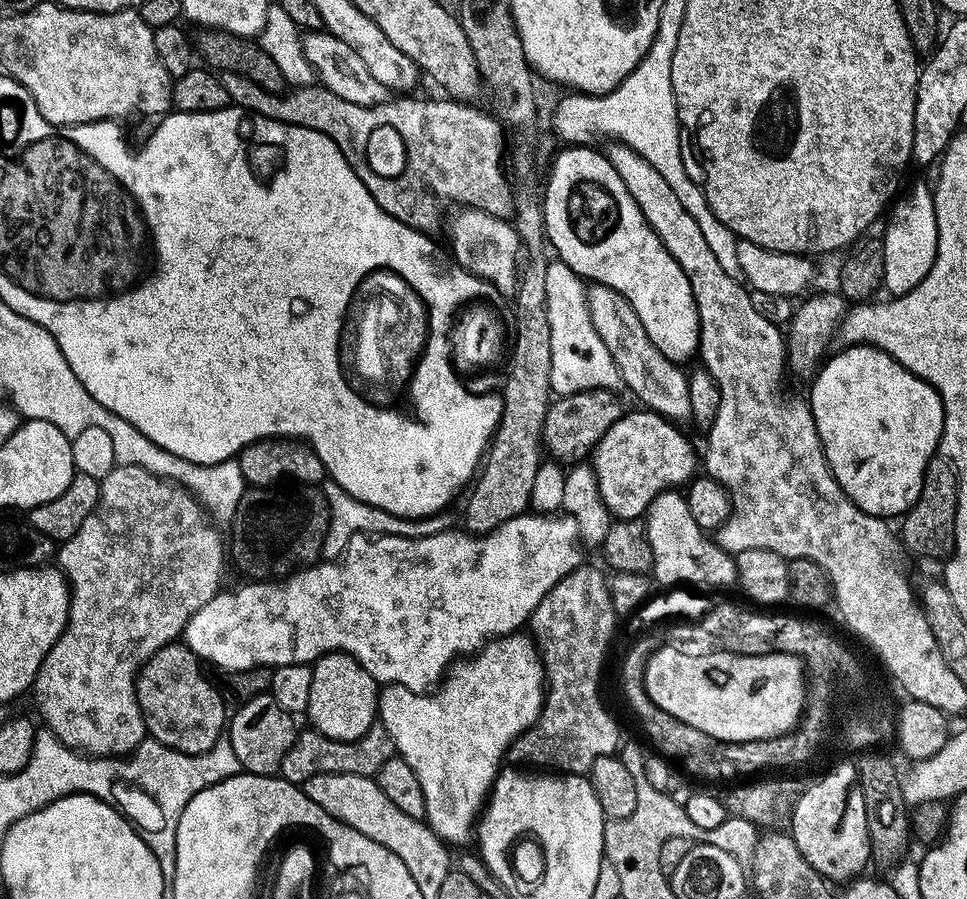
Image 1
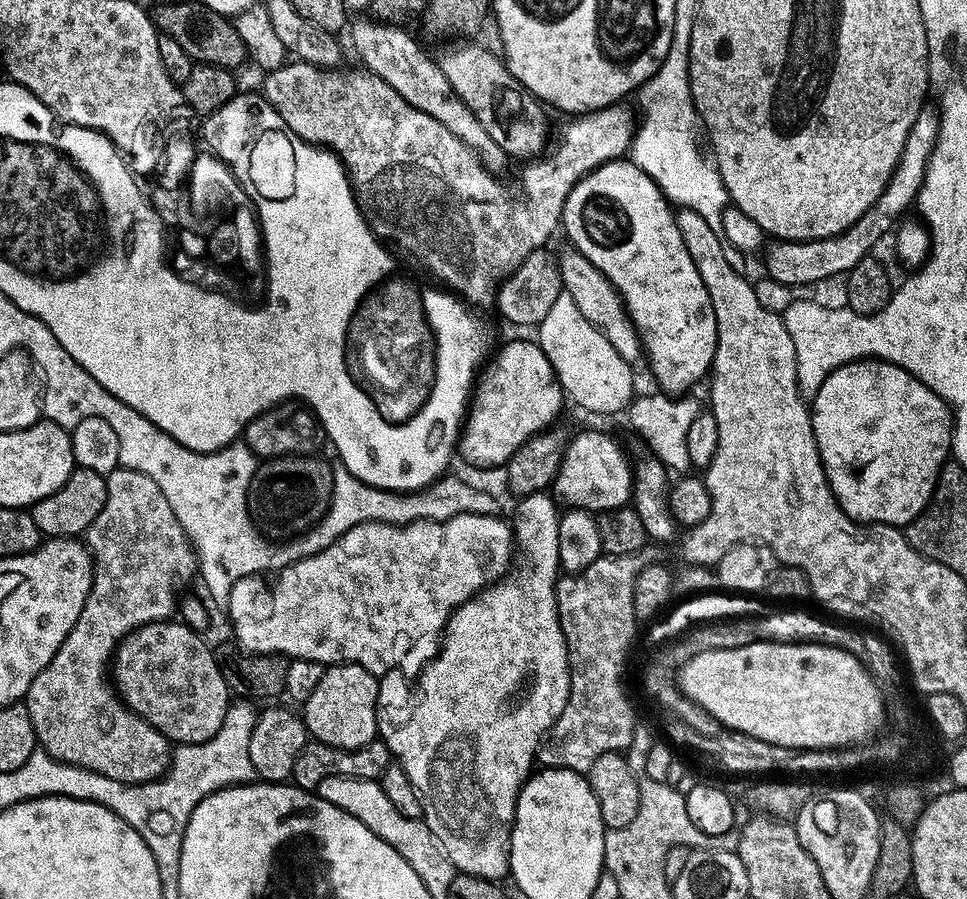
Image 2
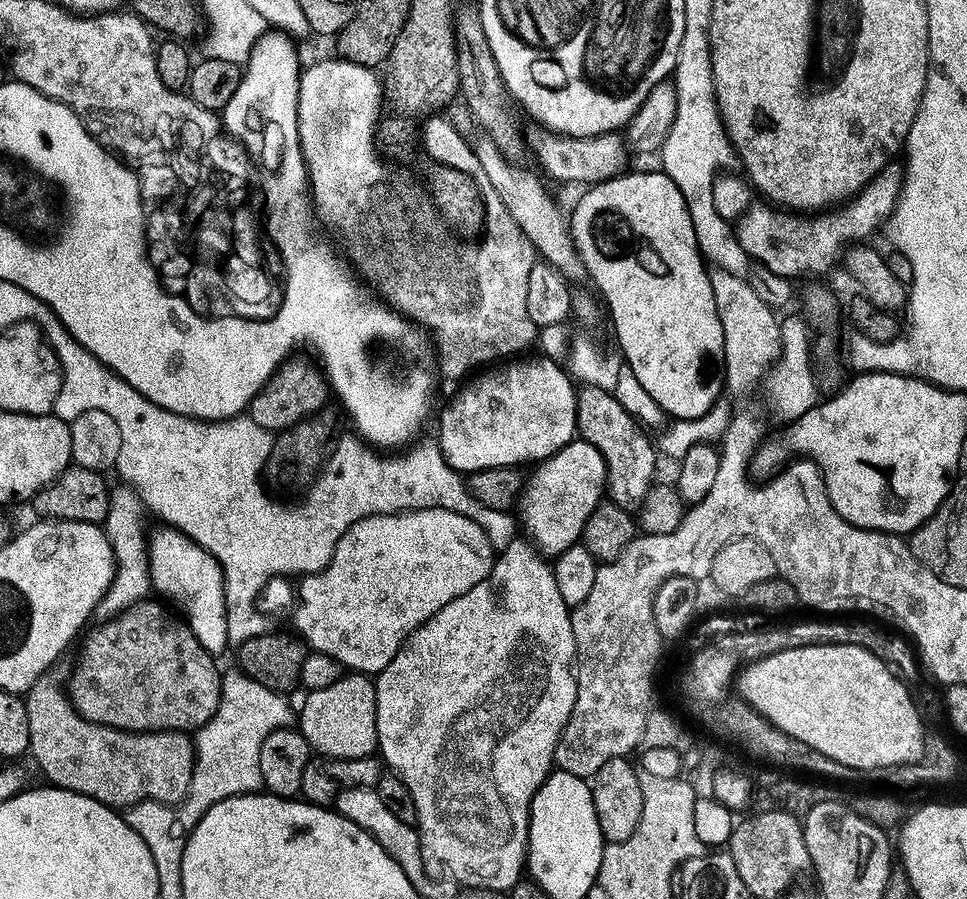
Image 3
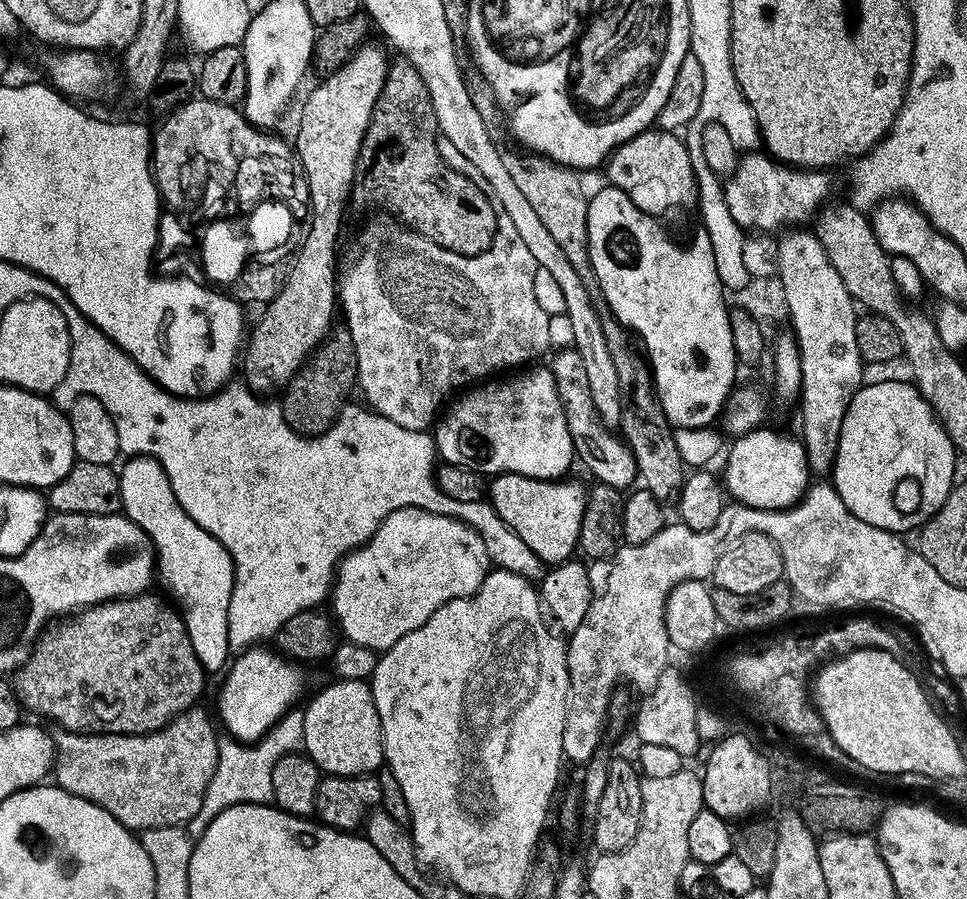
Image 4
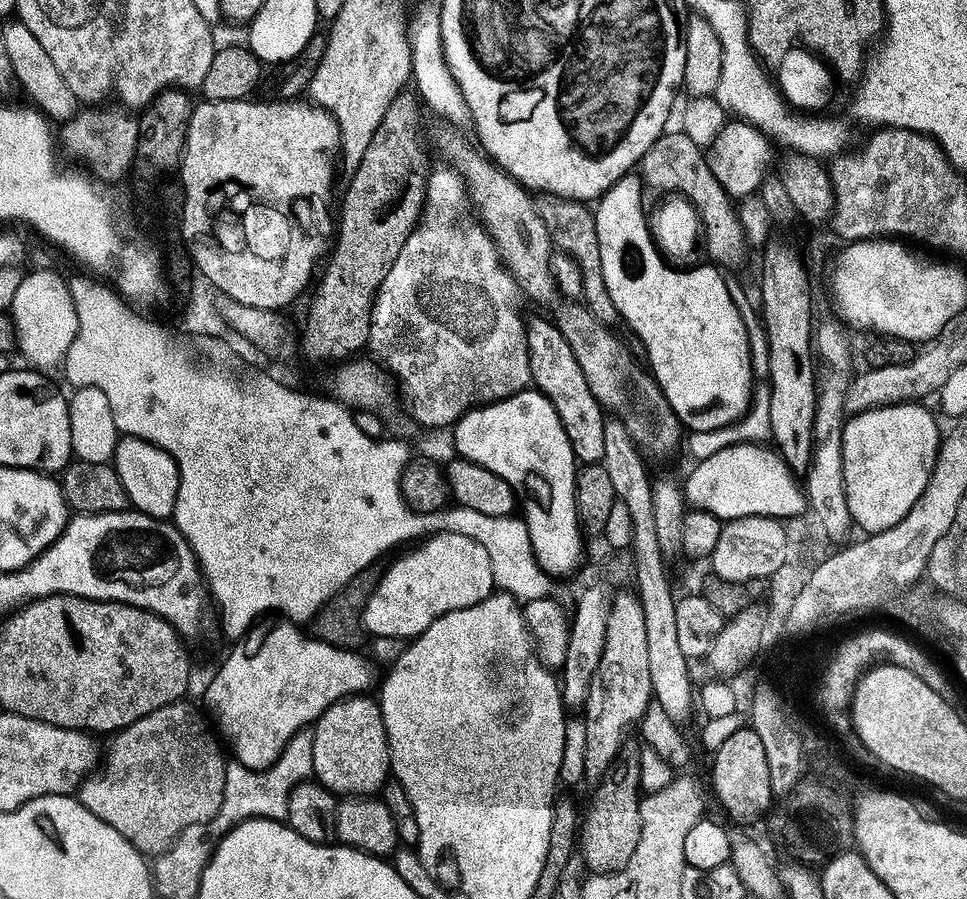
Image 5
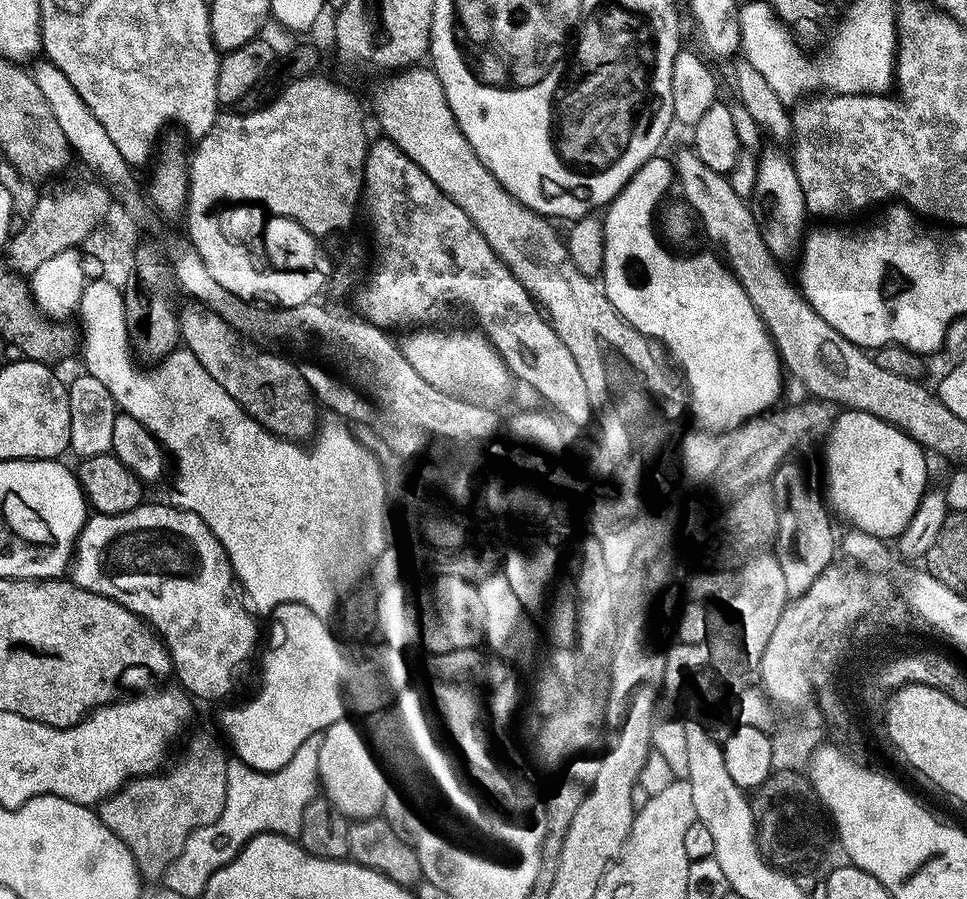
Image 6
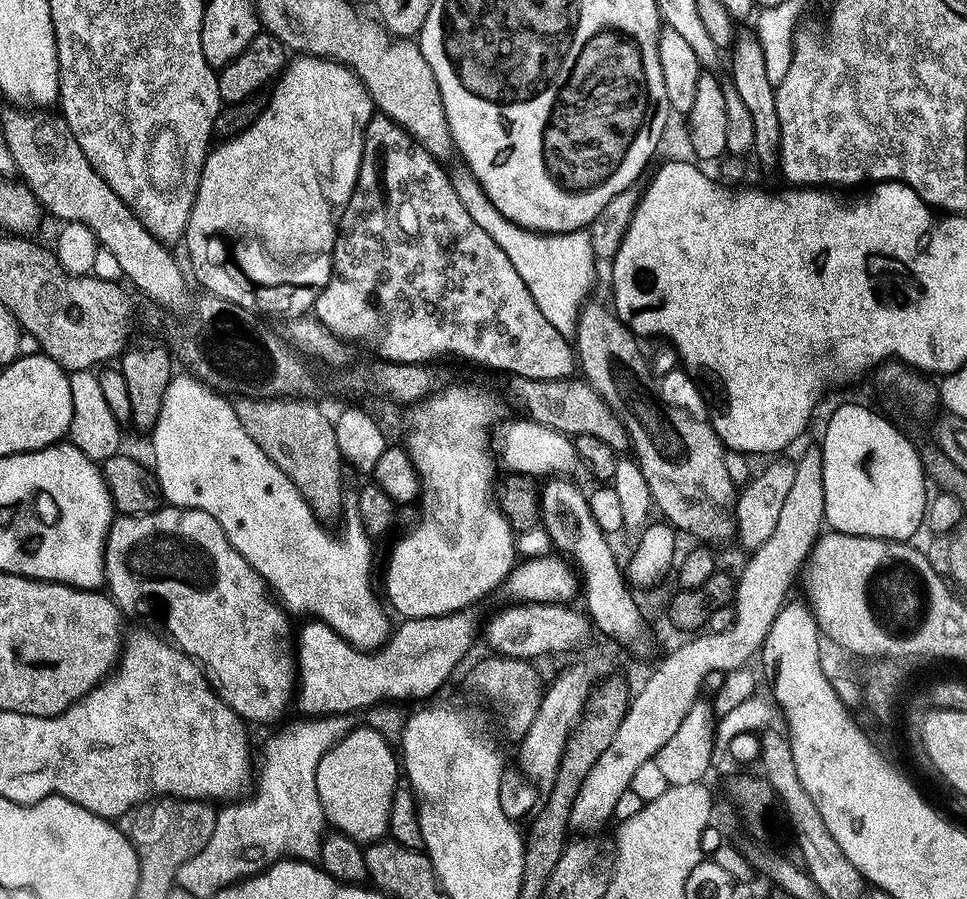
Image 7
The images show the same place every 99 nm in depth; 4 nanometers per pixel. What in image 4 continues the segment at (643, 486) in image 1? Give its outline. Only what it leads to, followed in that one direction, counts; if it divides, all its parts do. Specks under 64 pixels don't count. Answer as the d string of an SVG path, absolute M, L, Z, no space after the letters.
M514 472L493 475L486 488L486 499L492 509L530 546L541 565L563 564L577 551L584 507L587 505L586 488L571 478L536 480Z

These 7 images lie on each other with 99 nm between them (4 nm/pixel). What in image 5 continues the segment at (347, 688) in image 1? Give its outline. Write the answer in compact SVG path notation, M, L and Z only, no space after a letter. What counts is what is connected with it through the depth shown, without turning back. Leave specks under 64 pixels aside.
M368 694L351 695L333 705L316 719L311 729L314 742L312 776L333 794L371 796L383 789L390 776L388 735L379 703Z

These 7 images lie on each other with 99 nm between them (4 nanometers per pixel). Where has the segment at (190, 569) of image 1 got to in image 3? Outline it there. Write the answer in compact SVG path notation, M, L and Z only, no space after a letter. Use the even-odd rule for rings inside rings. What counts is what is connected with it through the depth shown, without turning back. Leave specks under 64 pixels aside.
M131 485L118 486L112 491L110 510L104 523L104 529L116 555L116 573L94 613L95 619L100 622L111 620L118 613L125 612L130 606L137 604L139 600L145 599L152 588L151 574L148 572L149 539L148 529L146 530L146 504L143 497ZM53 666L29 686L23 697L26 722L30 722L28 752L44 771L49 785L65 788L83 796L92 796L109 808L127 810L143 800L178 804L188 797L192 771L196 765L196 746L191 735L183 732L123 732L110 726L92 724L78 714L65 688L66 672Z

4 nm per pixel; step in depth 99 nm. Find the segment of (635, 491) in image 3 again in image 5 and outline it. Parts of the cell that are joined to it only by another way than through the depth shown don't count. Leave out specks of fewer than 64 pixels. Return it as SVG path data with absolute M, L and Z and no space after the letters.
M529 319L526 327L532 384L541 394L548 396L553 404L562 426L565 427L566 436L570 440L577 461L581 465L603 461L606 412L594 398L590 386L586 386L586 374L582 374L582 366L578 366L578 358L574 358L570 342L562 338L555 323L548 321L547 324L544 320Z

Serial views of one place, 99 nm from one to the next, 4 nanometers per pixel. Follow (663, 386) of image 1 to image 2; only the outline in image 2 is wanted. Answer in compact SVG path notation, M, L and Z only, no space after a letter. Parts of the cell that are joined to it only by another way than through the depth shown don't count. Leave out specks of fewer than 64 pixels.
M571 246L565 248L565 252L559 253L558 256L562 291L570 294L575 305L578 306L579 313L601 332L622 359L629 362L636 362L636 359L641 359L640 336L636 333L635 323L628 314L628 308L625 307L624 299L620 297L619 290L608 281L606 274L602 274L602 270L598 270L598 266L594 266L594 262L587 260L577 248Z

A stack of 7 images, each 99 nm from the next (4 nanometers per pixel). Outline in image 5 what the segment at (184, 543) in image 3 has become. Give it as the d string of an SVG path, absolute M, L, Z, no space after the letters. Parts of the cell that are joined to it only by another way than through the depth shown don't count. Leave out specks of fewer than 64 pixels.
M121 435L110 462L126 490L129 505L135 511L160 519L169 519L175 513L180 471L172 455L145 439Z

